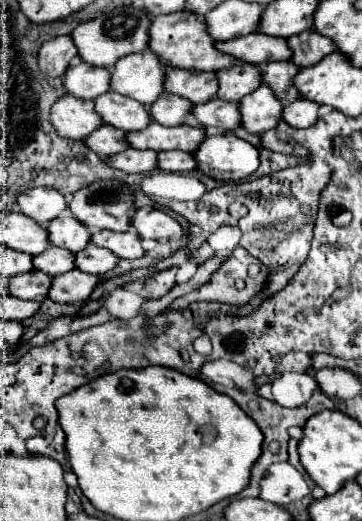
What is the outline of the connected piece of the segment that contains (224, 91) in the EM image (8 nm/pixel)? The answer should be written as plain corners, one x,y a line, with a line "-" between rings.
238,62
228,70
218,70
216,76
220,80
218,98
228,102
240,102
246,94
254,92
262,84
260,66
248,62

